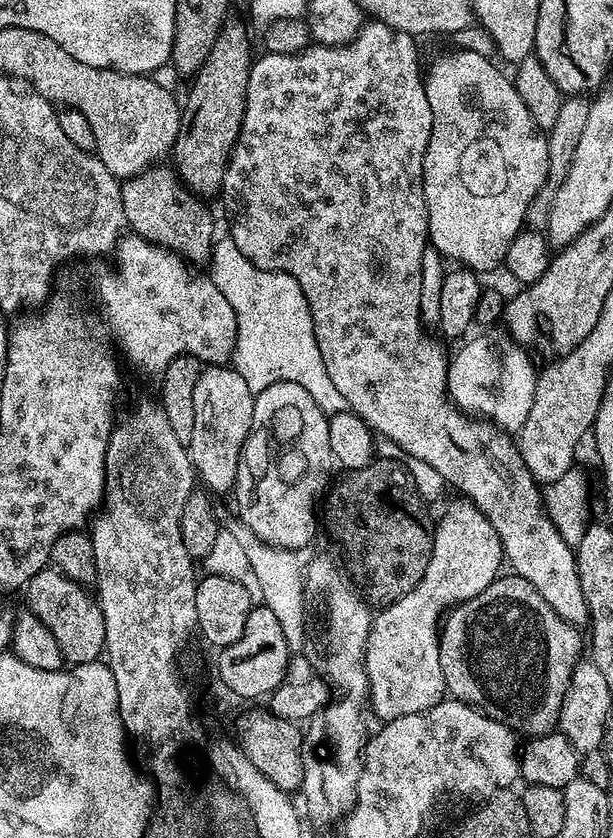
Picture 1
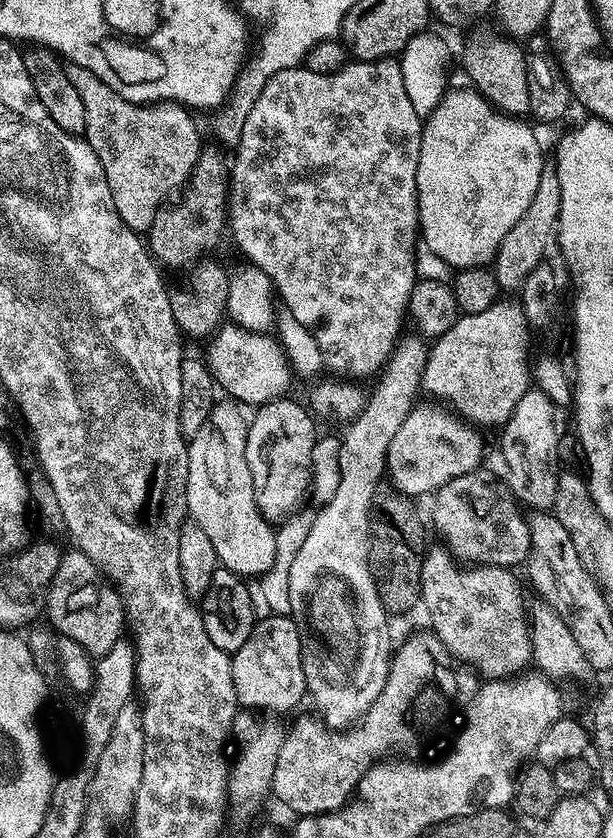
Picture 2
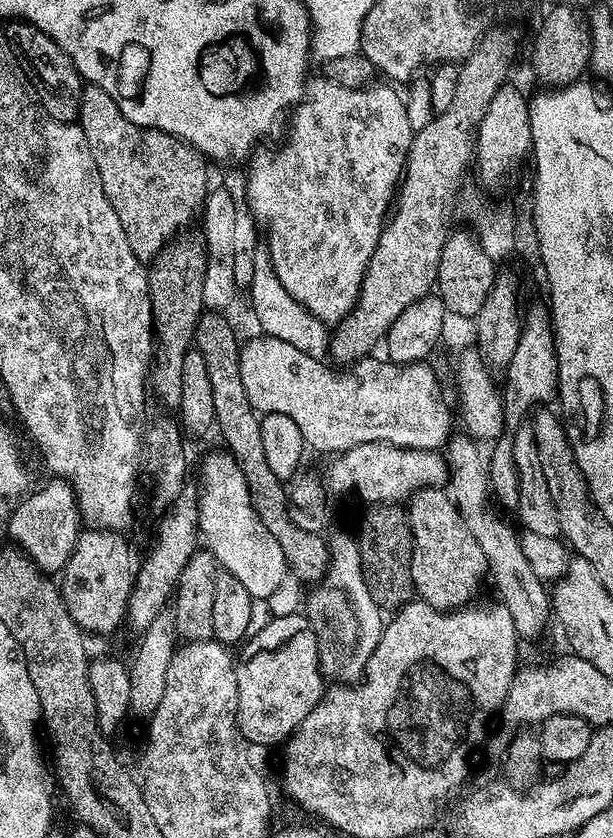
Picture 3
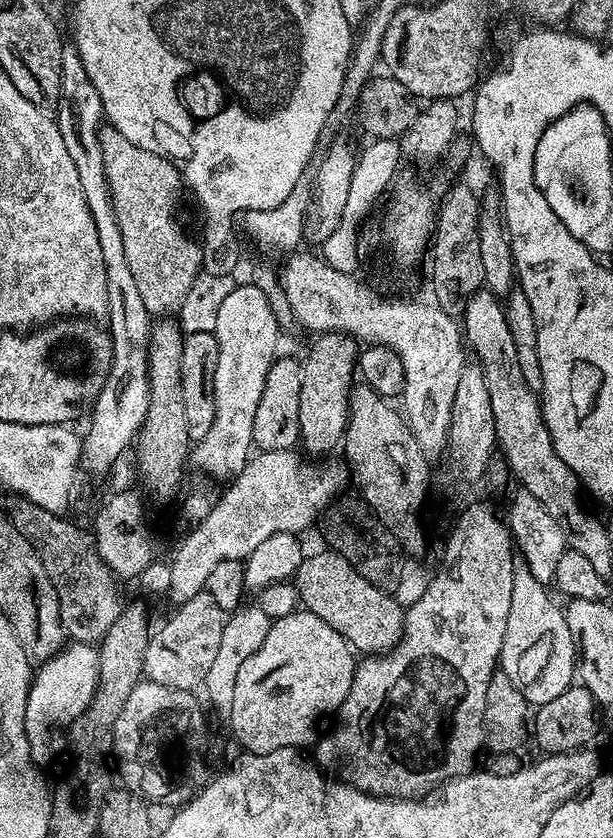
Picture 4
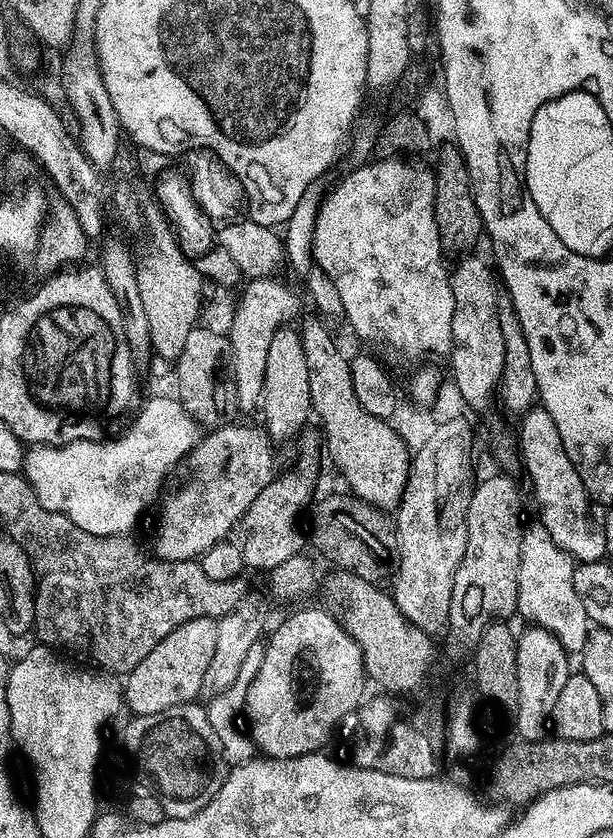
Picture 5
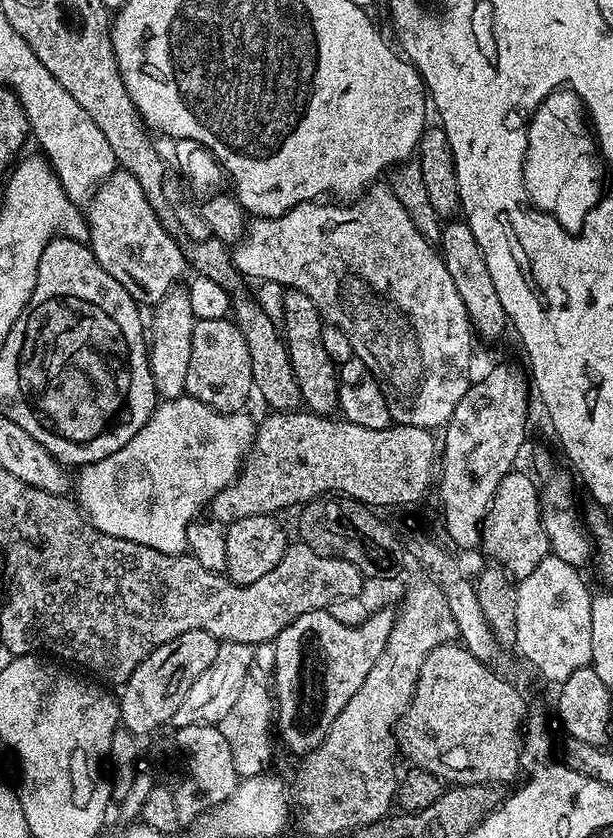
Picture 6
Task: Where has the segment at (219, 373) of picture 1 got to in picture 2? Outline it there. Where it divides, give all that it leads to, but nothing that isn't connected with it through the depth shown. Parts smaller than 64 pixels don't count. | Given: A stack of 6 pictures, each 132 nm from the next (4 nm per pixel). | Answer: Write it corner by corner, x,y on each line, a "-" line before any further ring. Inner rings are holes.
233,400
217,401
202,433
189,439
187,454
187,515
210,539
219,563
242,578
268,572
277,550
273,525
260,515
253,475
246,460
248,418

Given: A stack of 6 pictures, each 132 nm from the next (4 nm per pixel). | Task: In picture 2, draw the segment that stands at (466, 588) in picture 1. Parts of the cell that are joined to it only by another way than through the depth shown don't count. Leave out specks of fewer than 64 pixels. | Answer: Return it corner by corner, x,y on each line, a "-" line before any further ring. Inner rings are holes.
484,466
475,468
436,489
432,524
444,539
443,547
457,561
468,566
515,569
516,564
523,565
527,561
532,550
528,522
523,515
520,517
512,489
501,477
499,480
486,469

